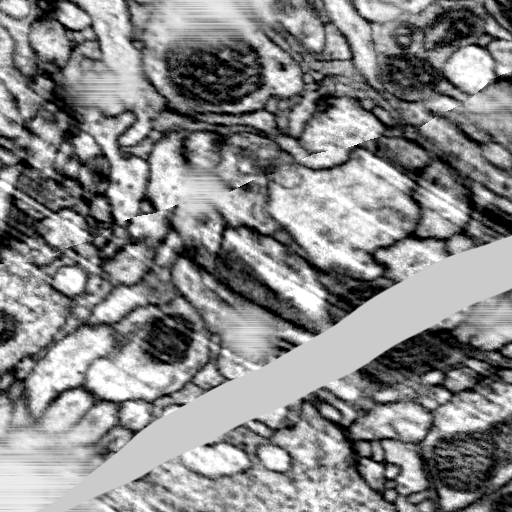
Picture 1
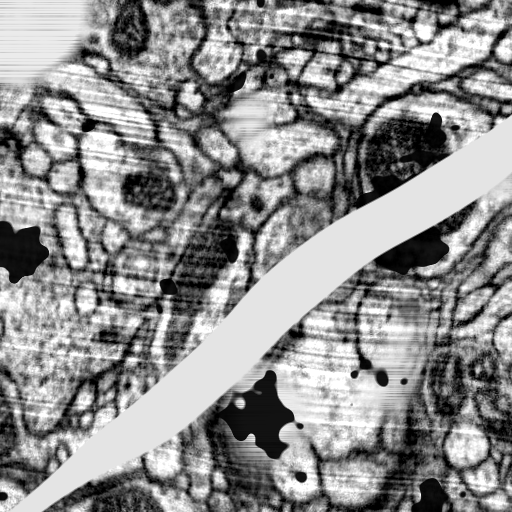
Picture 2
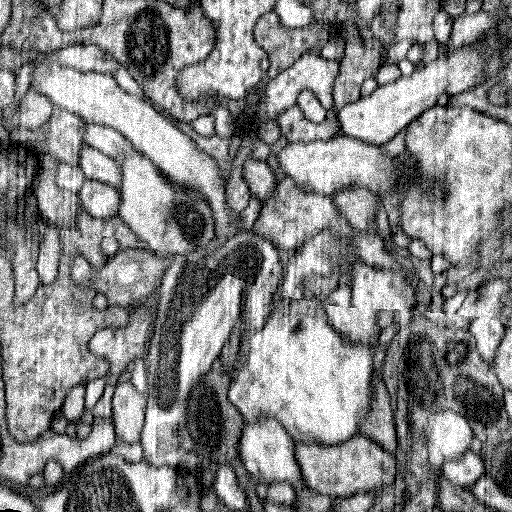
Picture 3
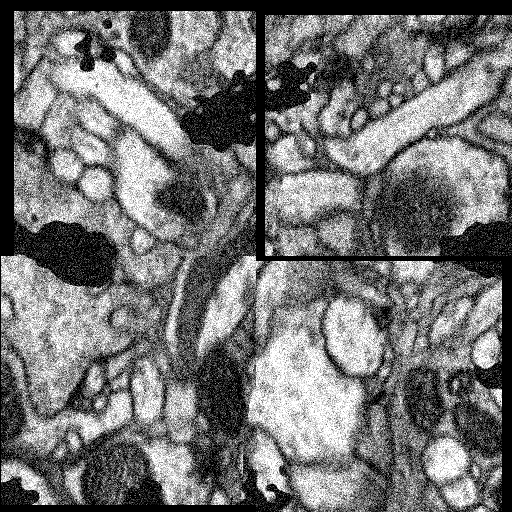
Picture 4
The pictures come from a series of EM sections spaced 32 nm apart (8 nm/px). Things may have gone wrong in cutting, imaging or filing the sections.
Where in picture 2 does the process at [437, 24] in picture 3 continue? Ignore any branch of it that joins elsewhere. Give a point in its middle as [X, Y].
[424, 26]

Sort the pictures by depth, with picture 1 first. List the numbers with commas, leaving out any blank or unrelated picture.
1, 2, 4, 3

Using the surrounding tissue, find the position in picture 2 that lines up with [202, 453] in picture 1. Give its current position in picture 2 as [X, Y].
[69, 223]

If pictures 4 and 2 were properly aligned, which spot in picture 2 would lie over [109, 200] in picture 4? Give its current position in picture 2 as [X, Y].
[80, 195]

